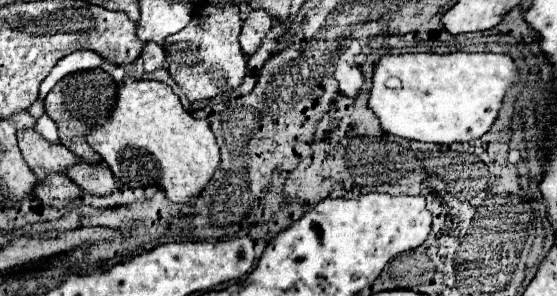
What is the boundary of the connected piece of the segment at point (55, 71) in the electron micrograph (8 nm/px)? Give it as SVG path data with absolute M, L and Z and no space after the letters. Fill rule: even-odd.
M78 50L72 52L68 56L64 56L50 72L50 76L46 76L44 84L40 84L40 92L38 92L38 100L44 100L46 94L52 90L52 86L62 80L66 74L78 72L78 70L88 70L88 68L96 68L104 62L104 58L92 50Z

